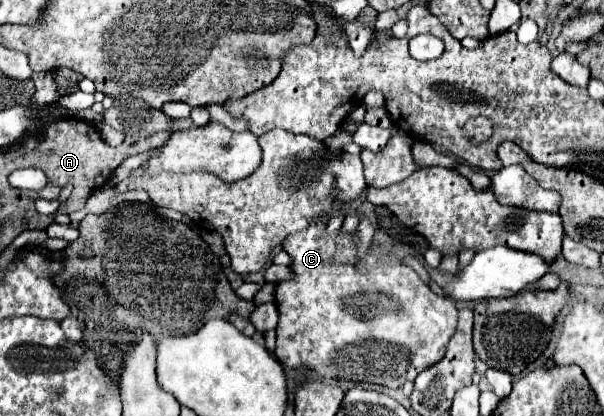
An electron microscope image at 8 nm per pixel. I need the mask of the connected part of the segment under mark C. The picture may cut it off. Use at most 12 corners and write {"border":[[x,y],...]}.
{"border":[[321,218],[281,246],[275,356],[399,388],[455,302]]}

